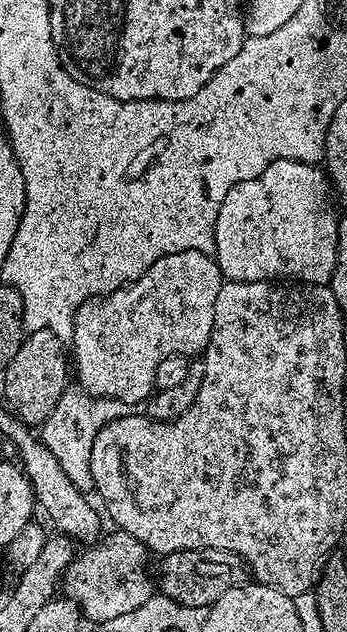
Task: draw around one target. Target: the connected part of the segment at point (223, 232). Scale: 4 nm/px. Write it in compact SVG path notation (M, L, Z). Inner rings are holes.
M272 161L267 168L263 170L259 175L255 175L251 179L247 179L243 183L239 183L235 187L231 187L231 191L227 191L227 195L222 198L219 204L216 206L217 218L213 221L213 253L217 256L217 269L222 273L226 282L242 282L242 281L266 281L276 282L276 277L305 277L313 269L313 264L317 261L317 248L321 245L321 197L317 194L317 177L313 174L314 166L312 164L303 161Z

